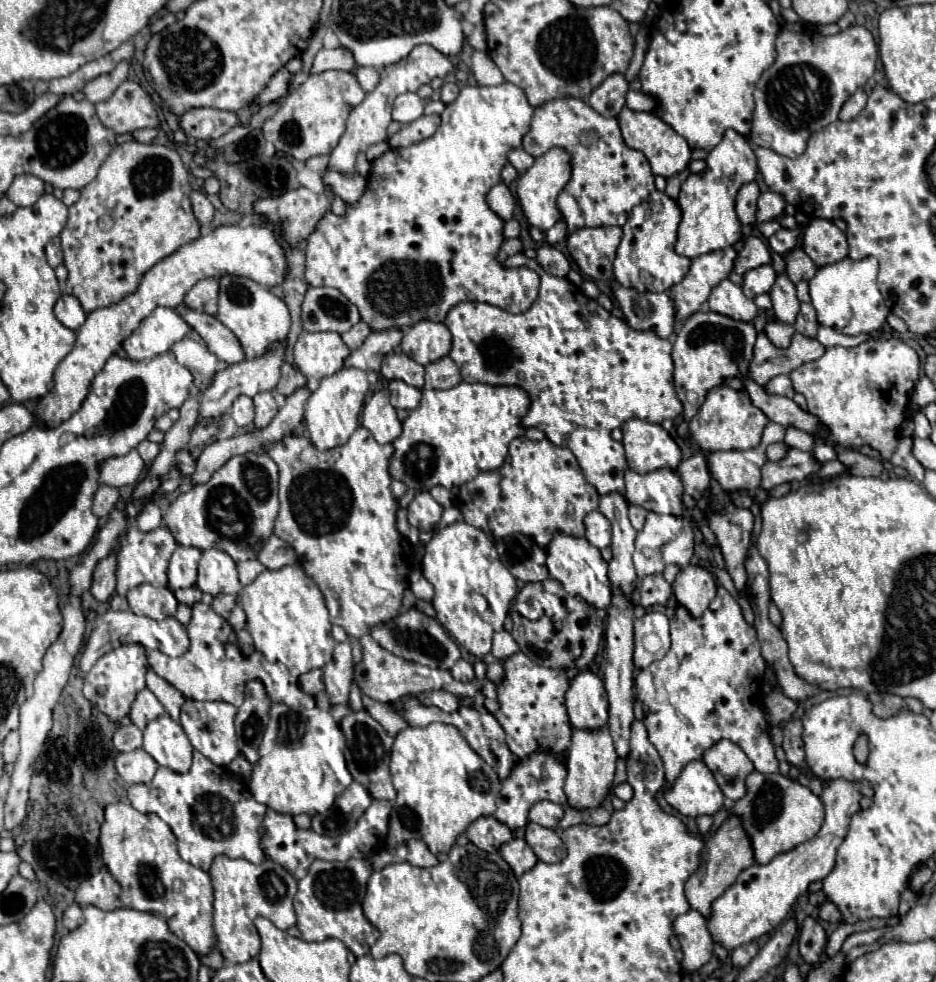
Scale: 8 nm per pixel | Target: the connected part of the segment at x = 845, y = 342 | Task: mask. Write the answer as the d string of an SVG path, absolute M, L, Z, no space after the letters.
M818 327L818 337L816 337L824 347L834 347L834 345L842 345L842 347L854 347L854 345L860 345L862 341L870 339L870 335L856 335L856 337L850 337L850 335L842 335L830 327Z

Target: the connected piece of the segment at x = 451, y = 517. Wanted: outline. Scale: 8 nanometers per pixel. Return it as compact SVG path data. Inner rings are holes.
M451 506L444 509L441 521L438 526L440 528L446 527L447 525L450 525L461 519L462 519L462 514L460 512L460 509L456 506Z

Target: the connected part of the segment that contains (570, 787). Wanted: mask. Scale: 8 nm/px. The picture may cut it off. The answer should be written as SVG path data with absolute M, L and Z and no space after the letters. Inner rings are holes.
M608 727L596 729L596 731L572 731L572 745L566 751L566 797L568 797L568 807L584 811L584 809L596 809L604 803L608 797L612 785L614 785L614 771L616 771L616 749L612 743L612 737L608 733Z

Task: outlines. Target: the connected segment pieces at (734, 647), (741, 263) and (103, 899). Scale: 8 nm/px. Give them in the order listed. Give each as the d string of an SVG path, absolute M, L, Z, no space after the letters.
M720 585L714 601L710 603L702 617L694 619L684 607L678 607L676 617L670 621L670 635L672 635L670 651L664 655L664 659L654 661L648 667L652 677L644 677L644 669L642 669L634 679L636 699L640 699L644 707L644 725L648 731L648 739L662 755L664 773L666 773L664 789L666 791L670 789L670 785L676 781L684 765L702 759L704 751L710 749L720 739L730 739L732 743L736 743L750 757L756 771L776 773L778 759L768 735L762 698L756 693L756 685L764 675L766 663L760 655L756 631L746 625L736 599Z
M752 235L742 237L742 243L744 245L734 261L734 271L738 275L744 275L746 271L750 271L754 267L770 263L770 251L768 251L768 247L764 247L764 243L758 237L752 237Z
M102 869L100 873L88 877L88 881L80 883L80 889L76 889L76 903L80 907L94 905L98 909L112 911L122 907L122 903L118 901L118 893L120 893L120 885L106 869Z

